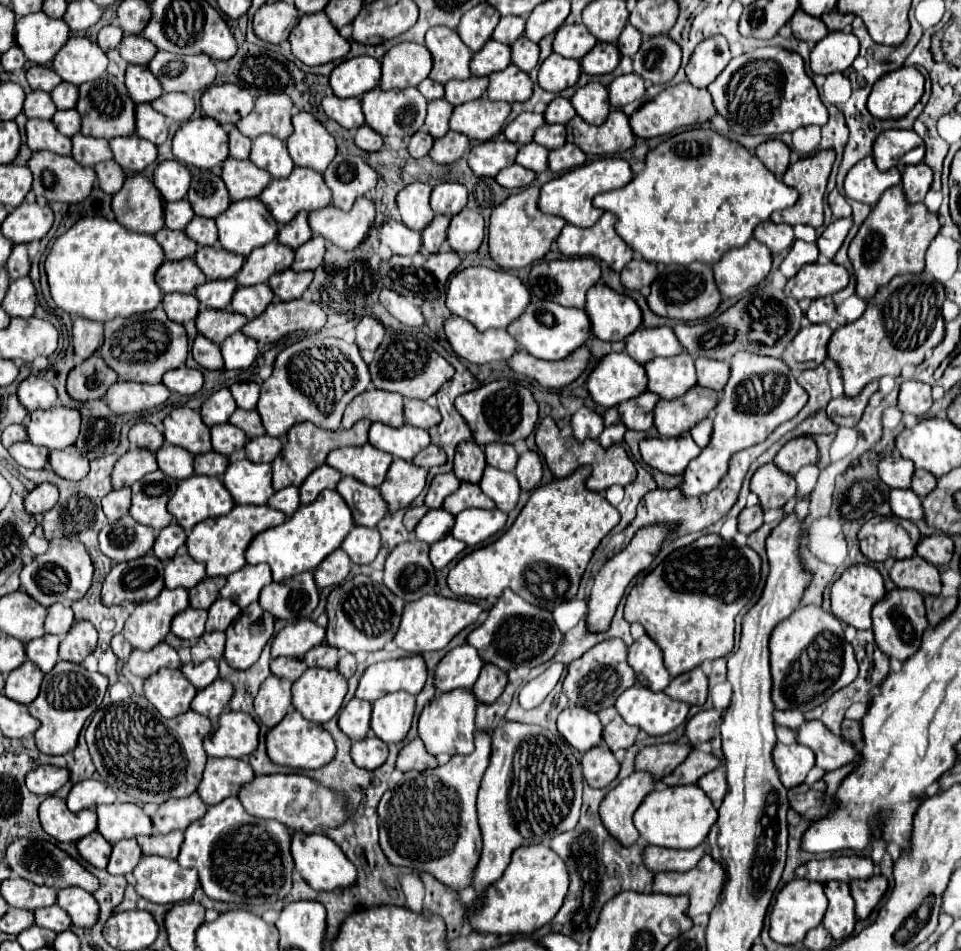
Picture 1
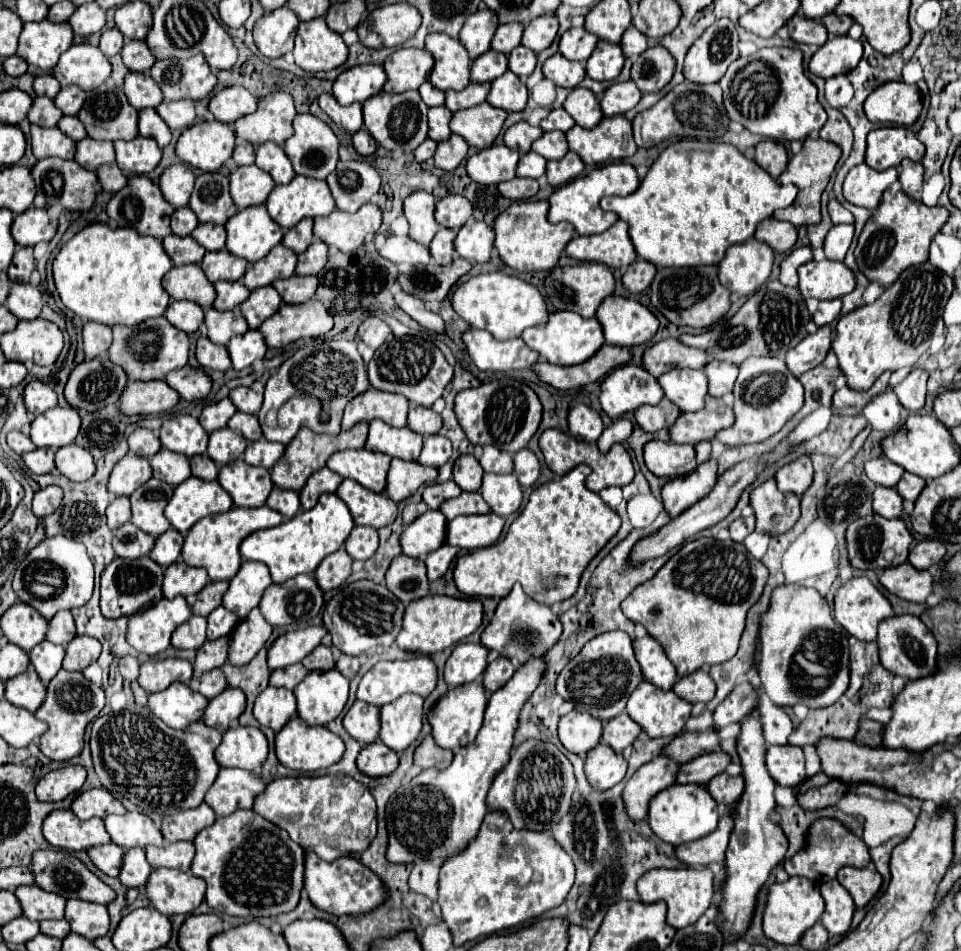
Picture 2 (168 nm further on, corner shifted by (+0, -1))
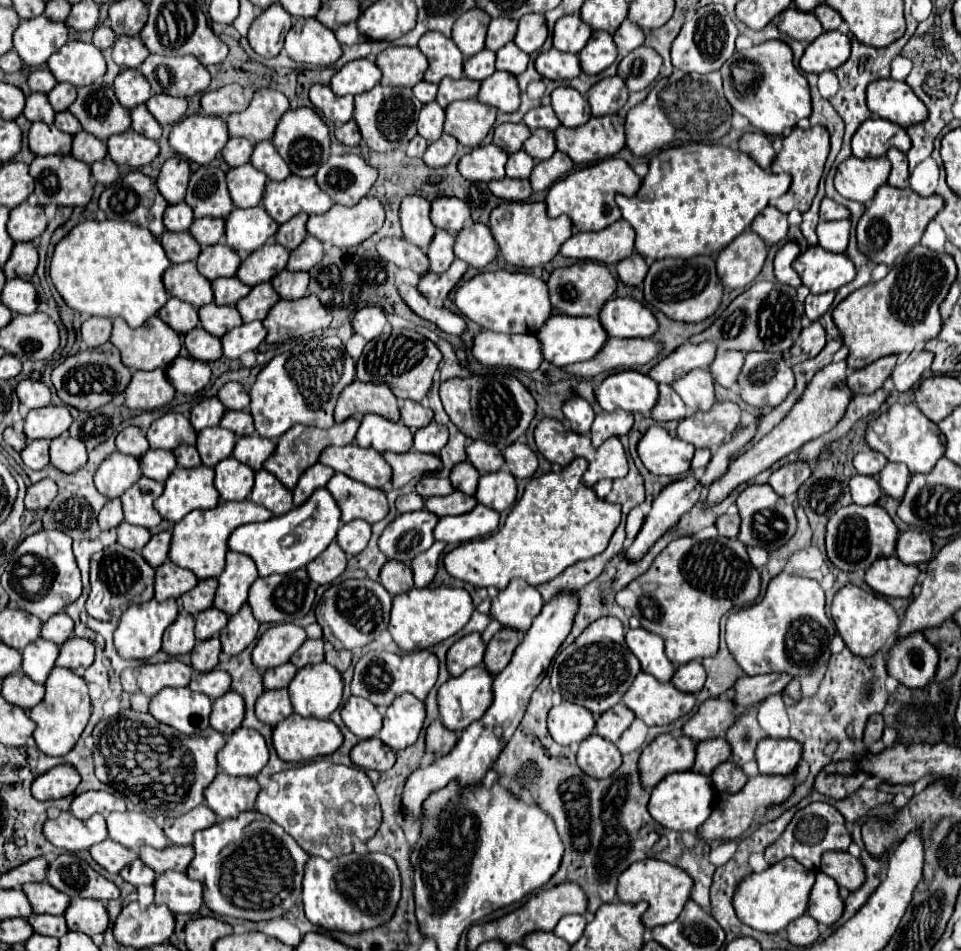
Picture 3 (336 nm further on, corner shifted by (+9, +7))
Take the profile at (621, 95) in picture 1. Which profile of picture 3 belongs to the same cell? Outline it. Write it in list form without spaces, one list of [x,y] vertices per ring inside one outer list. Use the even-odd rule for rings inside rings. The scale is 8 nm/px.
[[[615,75],[595,83],[589,89],[587,99],[589,99],[593,115],[599,117],[599,115],[617,113],[627,103],[627,95],[629,95],[627,85],[623,83],[623,79],[619,79],[619,75]]]

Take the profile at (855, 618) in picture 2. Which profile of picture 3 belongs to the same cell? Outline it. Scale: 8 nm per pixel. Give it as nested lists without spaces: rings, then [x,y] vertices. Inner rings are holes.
[[[847,583],[843,589],[839,589],[835,593],[833,603],[831,603],[831,617],[837,625],[839,635],[845,641],[845,645],[851,651],[855,651],[855,655],[859,655],[859,657],[881,651],[897,631],[895,609],[885,599],[875,597],[873,593],[857,587],[857,585],[851,585],[851,583]]]

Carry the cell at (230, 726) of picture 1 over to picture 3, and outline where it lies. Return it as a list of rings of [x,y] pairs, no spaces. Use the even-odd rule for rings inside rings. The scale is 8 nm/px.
[[[239,727],[227,737],[227,743],[217,755],[219,769],[229,775],[257,775],[269,759],[269,749],[263,735],[249,727]]]

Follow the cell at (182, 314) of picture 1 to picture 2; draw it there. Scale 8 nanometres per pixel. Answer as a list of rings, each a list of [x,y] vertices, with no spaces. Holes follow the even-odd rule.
[[[172,301],[166,311],[166,319],[180,331],[184,333],[194,333],[202,321],[204,321],[204,311],[200,305],[192,301]]]

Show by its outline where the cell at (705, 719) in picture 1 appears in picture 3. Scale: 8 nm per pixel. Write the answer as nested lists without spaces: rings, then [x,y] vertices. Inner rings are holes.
[[[771,673],[771,675],[757,675],[757,677],[743,675],[733,685],[733,699],[731,701],[737,707],[751,707],[769,695],[781,693],[789,681],[791,681],[791,677],[785,673]]]

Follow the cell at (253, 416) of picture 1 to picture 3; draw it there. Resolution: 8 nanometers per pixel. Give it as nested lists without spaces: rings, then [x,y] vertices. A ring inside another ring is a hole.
[[[225,411],[223,419],[221,419],[221,427],[233,431],[235,435],[243,437],[243,435],[253,435],[255,427],[253,427],[253,417],[249,411]]]

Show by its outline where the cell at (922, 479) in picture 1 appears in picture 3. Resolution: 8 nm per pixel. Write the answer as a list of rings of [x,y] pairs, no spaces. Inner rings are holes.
[[[887,463],[883,467],[883,471],[879,473],[881,489],[897,501],[903,499],[905,489],[909,485],[909,479],[911,479],[911,473],[905,463]]]

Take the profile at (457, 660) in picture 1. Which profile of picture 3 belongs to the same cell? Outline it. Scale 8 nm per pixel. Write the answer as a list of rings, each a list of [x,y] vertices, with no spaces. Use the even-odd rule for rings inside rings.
[[[479,633],[465,635],[457,639],[447,651],[447,671],[453,677],[457,677],[467,669],[477,667],[483,661],[483,653],[485,653],[485,643],[481,641],[481,635]]]

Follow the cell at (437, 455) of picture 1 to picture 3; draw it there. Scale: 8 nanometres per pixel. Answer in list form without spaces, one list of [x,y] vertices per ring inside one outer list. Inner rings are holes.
[[[431,421],[429,425],[417,429],[413,433],[413,447],[419,453],[433,453],[437,455],[441,451],[441,447],[447,443],[447,427],[439,425],[435,421]]]

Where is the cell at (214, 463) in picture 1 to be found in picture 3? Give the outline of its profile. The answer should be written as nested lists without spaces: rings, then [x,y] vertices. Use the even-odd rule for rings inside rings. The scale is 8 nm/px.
[[[179,445],[173,453],[177,457],[179,467],[199,467],[201,465],[201,457],[193,445]]]

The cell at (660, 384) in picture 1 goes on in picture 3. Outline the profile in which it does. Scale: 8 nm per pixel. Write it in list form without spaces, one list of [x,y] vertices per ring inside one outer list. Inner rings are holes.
[[[705,369],[689,371],[687,375],[675,379],[675,383],[671,383],[671,387],[675,387],[675,393],[679,393],[679,397],[687,405],[689,413],[707,411],[715,403],[713,379],[711,379],[709,371],[705,371]]]

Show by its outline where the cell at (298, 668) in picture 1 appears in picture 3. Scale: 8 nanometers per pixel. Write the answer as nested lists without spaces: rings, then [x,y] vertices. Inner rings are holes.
[[[283,663],[279,667],[267,669],[263,675],[263,685],[265,689],[279,689],[279,687],[287,687],[291,683],[291,679],[295,677],[297,667],[293,663]]]

